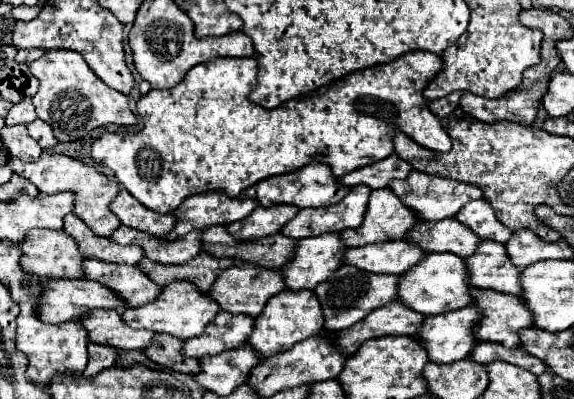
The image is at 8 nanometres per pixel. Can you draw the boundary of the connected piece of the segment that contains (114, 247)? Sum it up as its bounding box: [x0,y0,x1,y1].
[64,214,144,266]

